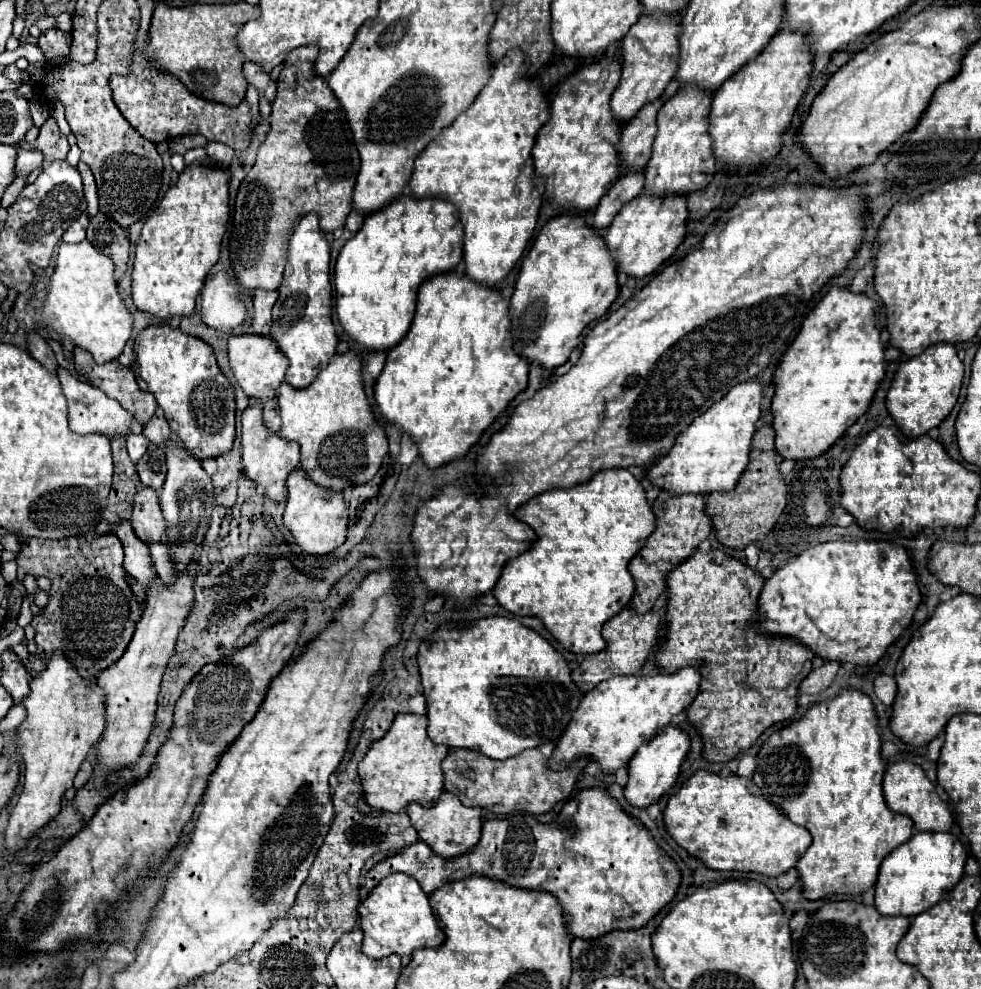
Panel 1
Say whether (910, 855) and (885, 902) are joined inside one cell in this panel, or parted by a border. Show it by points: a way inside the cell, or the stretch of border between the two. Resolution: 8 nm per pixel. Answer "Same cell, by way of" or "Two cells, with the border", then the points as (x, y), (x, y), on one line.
Same cell, by way of (902, 889)

